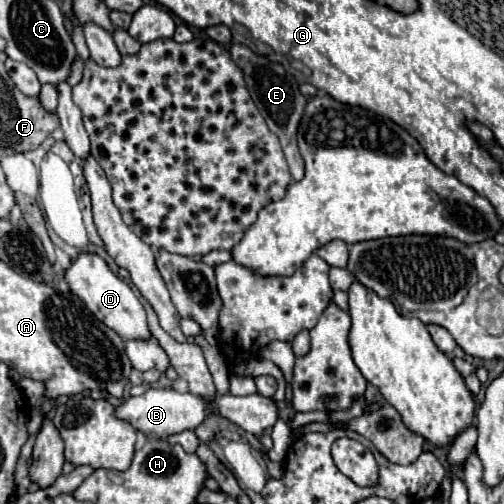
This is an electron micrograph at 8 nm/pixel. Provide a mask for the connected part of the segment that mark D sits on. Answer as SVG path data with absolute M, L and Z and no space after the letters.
M80 253L78 259L72 261L72 267L66 271L66 281L72 289L72 293L76 293L86 303L86 307L102 323L106 323L110 329L114 329L122 339L144 341L144 339L152 337L152 333L148 331L146 311L144 311L140 299L134 295L134 291L128 287L128 283L122 281L120 277L116 277L110 271L110 267L106 265L106 261L100 259L98 255Z

